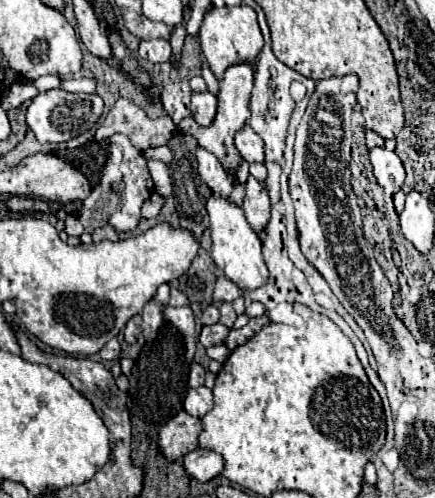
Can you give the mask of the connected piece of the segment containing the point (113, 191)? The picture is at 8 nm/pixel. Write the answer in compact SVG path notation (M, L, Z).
M115 134L109 144L109 160L103 168L101 182L93 188L91 196L83 202L79 210L79 220L85 232L93 232L105 224L113 226L117 232L131 232L141 220L141 204L153 194L153 180L147 170L147 160L143 154L129 142L127 136Z

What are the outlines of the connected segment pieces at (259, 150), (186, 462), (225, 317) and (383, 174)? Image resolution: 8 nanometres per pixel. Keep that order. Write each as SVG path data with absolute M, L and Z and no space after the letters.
M245 126L237 132L235 146L247 162L263 162L265 160L265 144L251 126Z
M197 448L183 458L183 468L191 478L199 482L209 482L223 472L223 456L215 454L213 450Z
M223 302L223 304L219 306L219 312L221 312L219 322L221 322L221 324L225 324L227 328L233 328L233 322L237 320L237 314L235 314L233 306L231 306L229 302Z
M373 148L369 156L373 164L373 174L379 186L385 190L385 194L393 196L397 190L401 190L405 182L405 168L399 156L385 148Z

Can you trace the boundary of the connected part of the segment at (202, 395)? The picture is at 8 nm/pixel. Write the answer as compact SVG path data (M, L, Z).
M207 386L193 388L193 390L187 392L183 406L191 416L203 418L213 408L213 394L211 394L211 390Z

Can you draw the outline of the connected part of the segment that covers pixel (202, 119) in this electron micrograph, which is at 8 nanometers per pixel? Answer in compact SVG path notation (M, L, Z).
M199 92L191 98L191 114L199 126L209 126L215 118L215 96L211 92Z

